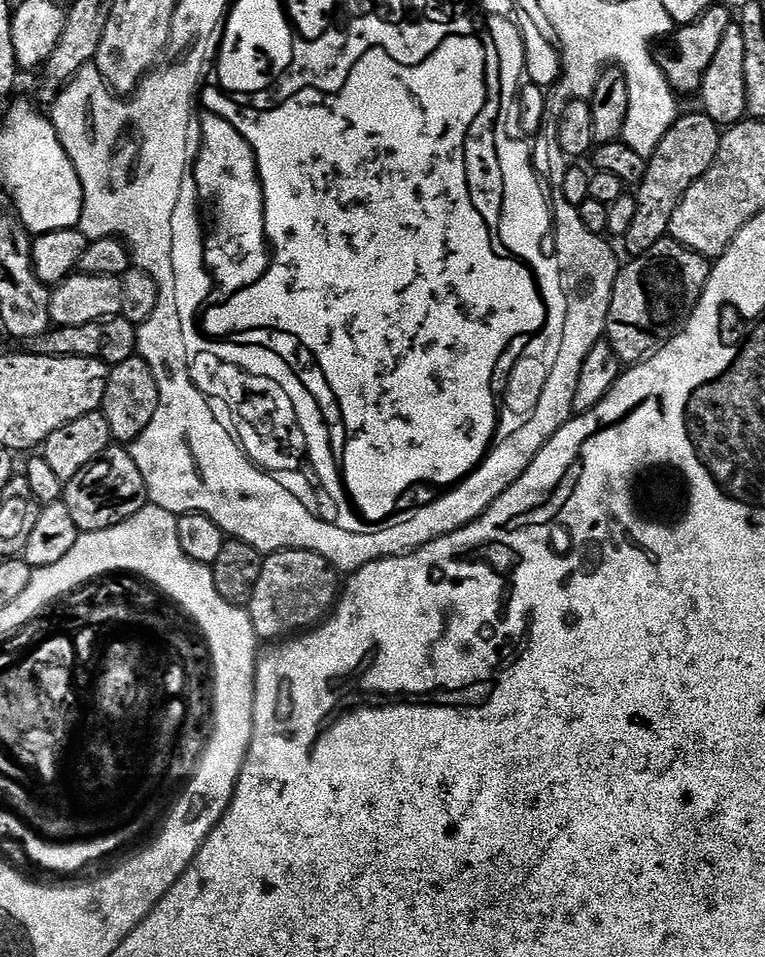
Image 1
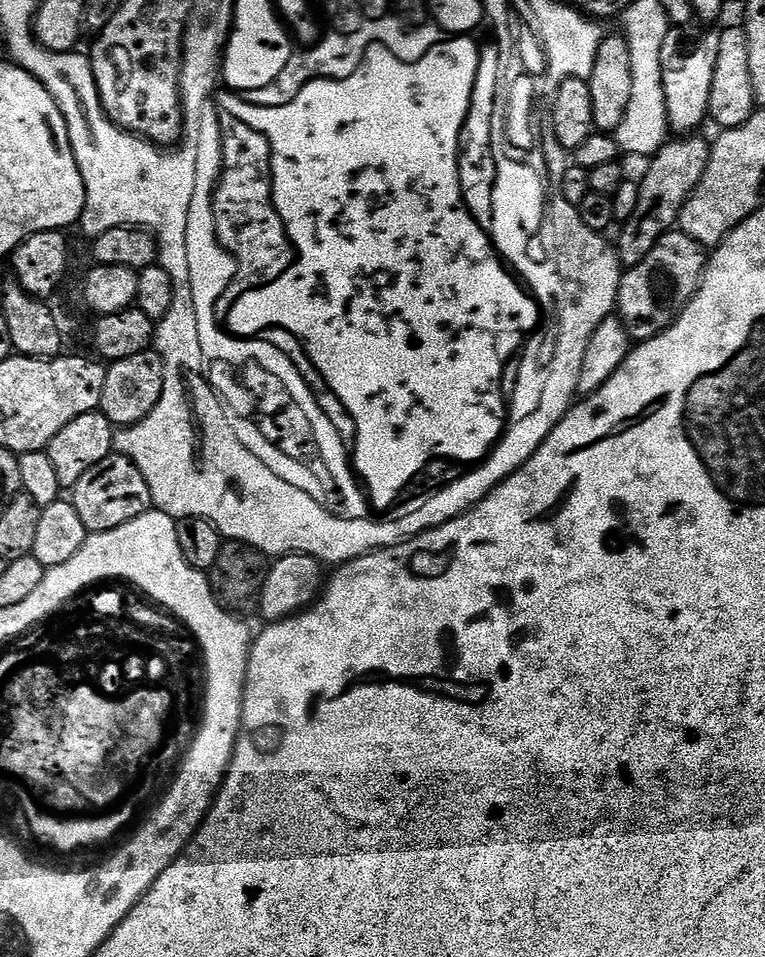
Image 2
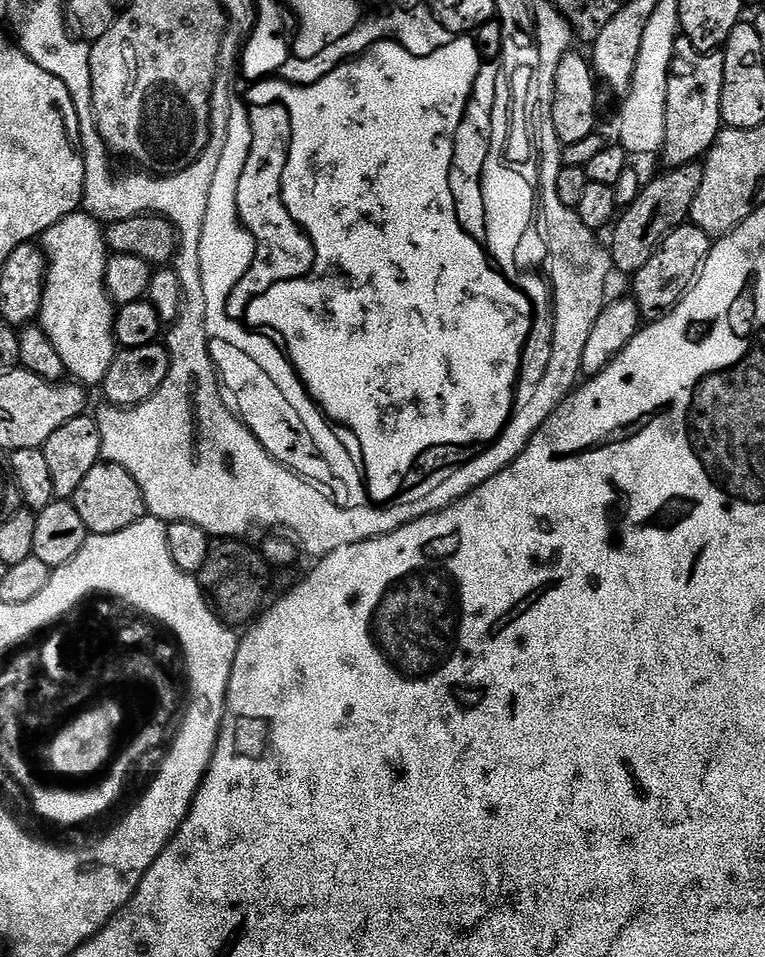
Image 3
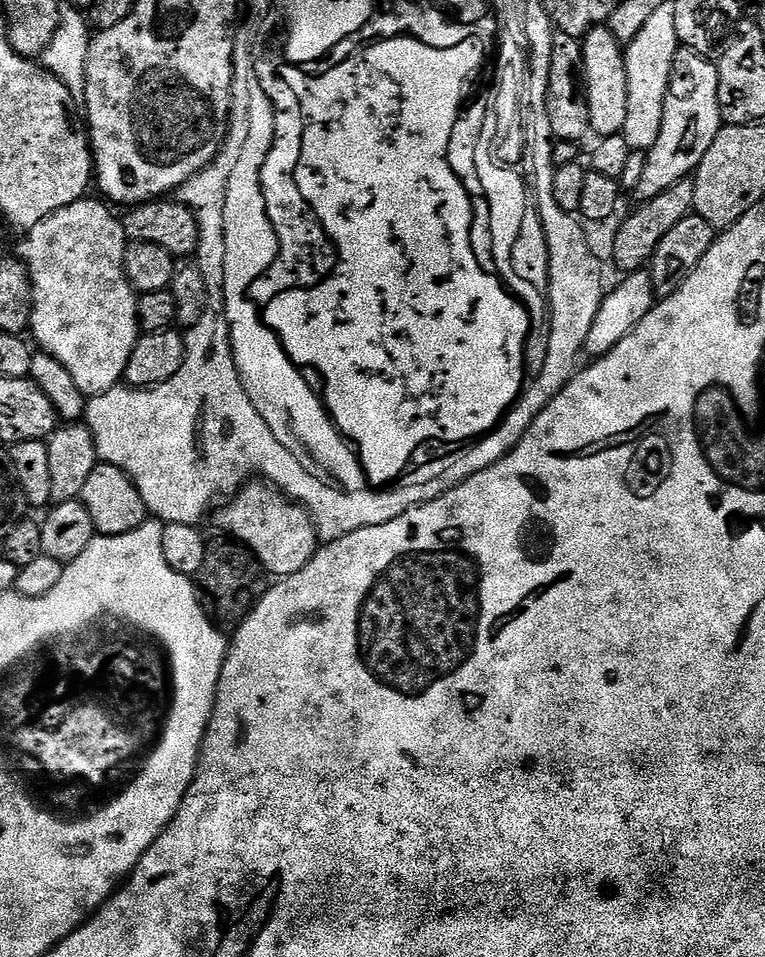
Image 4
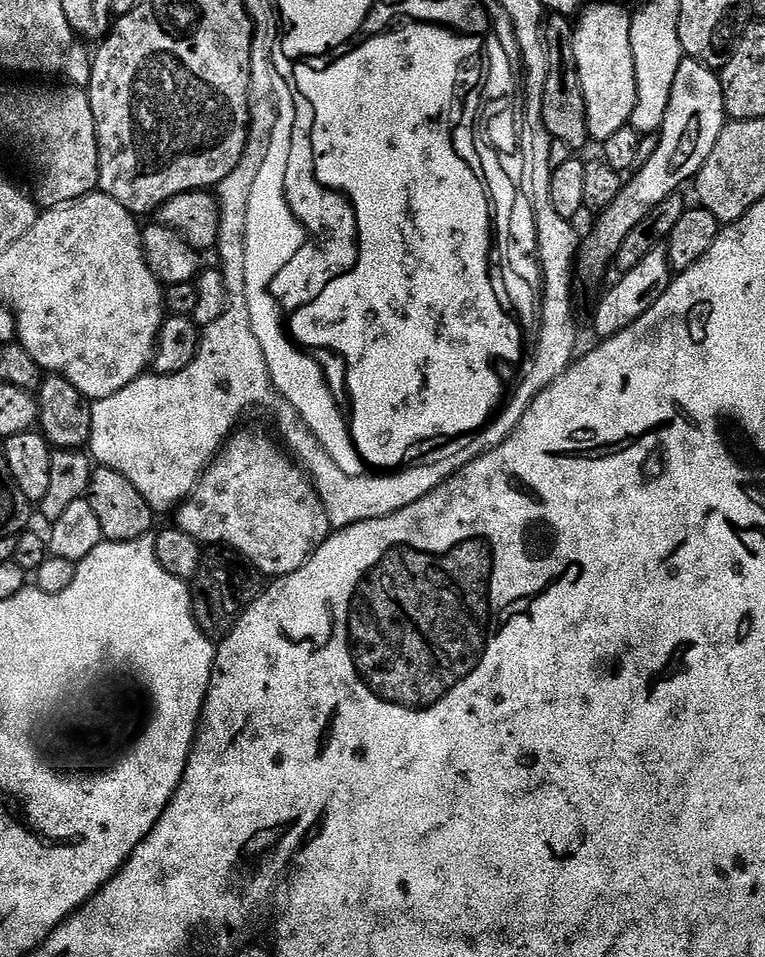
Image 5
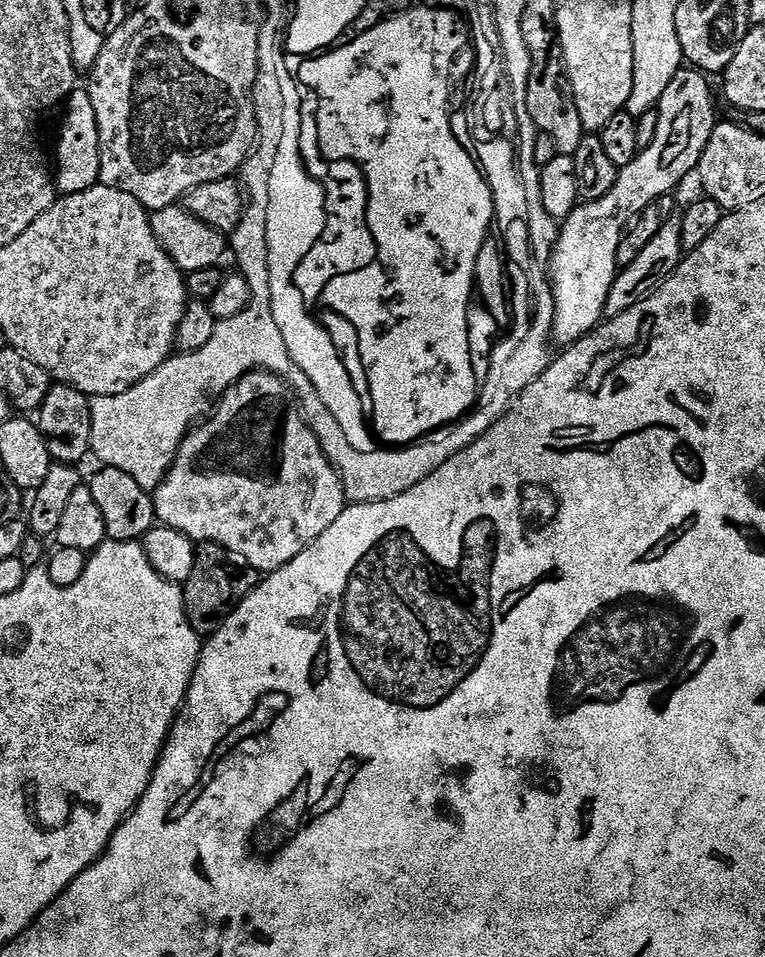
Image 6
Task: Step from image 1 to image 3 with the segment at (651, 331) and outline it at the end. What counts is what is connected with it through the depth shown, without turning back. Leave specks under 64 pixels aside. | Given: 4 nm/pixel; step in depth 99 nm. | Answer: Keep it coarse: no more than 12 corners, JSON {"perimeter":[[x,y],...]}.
{"perimeter":[[675,228],[632,277],[641,317],[671,312],[713,237]]}

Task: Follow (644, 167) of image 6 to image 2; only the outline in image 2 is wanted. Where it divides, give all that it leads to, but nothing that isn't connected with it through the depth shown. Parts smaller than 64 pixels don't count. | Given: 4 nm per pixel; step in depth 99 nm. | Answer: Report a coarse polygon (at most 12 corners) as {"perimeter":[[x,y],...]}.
{"perimeter":[[720,32],[683,56],[662,46],[668,127],[692,134],[709,119]]}

